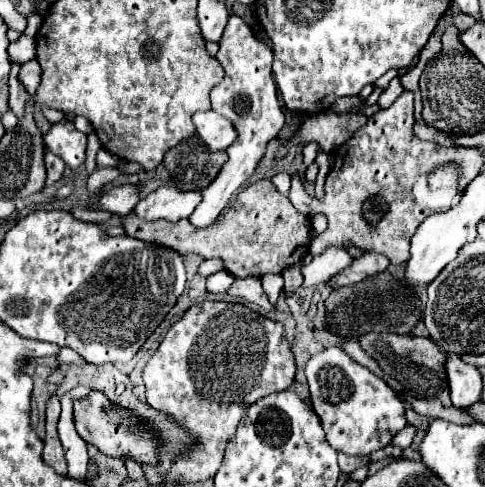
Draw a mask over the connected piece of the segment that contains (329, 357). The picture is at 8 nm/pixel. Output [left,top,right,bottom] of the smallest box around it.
[305,348,407,456]

